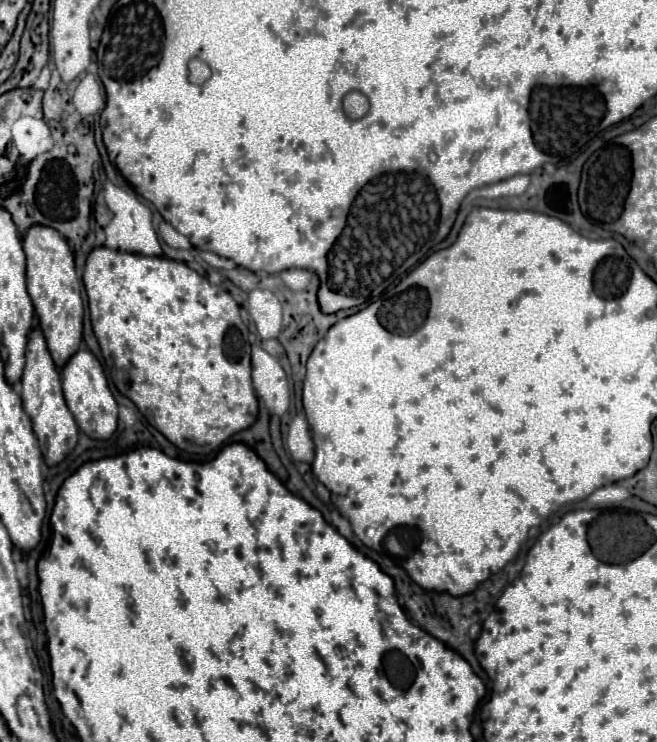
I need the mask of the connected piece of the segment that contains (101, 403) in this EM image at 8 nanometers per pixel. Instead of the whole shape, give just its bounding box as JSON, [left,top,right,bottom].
[62,348,118,440]

